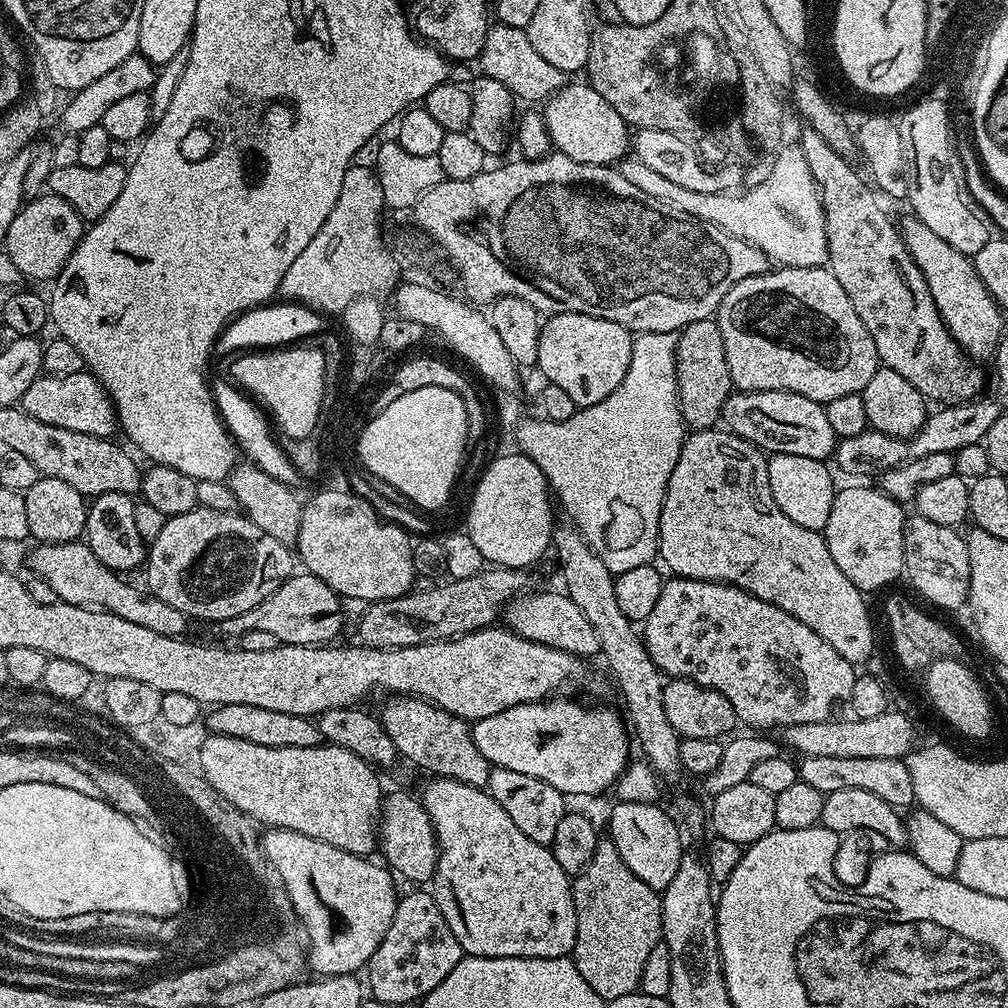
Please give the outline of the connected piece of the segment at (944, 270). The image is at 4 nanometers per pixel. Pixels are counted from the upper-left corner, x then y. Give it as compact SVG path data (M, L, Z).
M908 214L904 221L899 221L898 227L906 250L910 250L918 270L922 270L926 286L930 286L934 306L938 306L938 314L942 314L952 337L969 356L991 357L1002 335L1002 309L990 290L986 290L982 278L978 278L975 263L961 252L955 252L950 242L942 242L942 238L938 238L938 234L934 234L934 230L916 219L915 215Z

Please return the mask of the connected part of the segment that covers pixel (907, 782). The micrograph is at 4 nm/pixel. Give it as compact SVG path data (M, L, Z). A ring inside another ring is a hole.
M805 756L798 764L798 778L806 782L806 786L814 786L814 790L825 794L834 790L870 790L870 794L878 794L882 802L897 810L908 810L916 804L914 781L910 779L908 761L904 758Z

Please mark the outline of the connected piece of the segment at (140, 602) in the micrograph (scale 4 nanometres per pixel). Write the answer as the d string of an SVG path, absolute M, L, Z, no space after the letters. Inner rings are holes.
M80 540L36 546L32 552L32 568L48 583L57 601L113 612L118 618L126 618L126 622L146 626L146 630L154 630L158 634L183 637L187 633L184 631L190 624L190 617L182 610L170 606L170 602L162 602L162 598L143 587L140 589L127 584L123 575L110 571L102 562L98 562L94 550Z

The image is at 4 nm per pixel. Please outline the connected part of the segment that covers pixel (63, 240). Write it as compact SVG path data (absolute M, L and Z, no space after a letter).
M41 194L29 199L14 222L10 222L10 230L2 241L2 248L7 252L10 262L18 266L21 277L52 282L66 266L70 254L74 254L85 231L85 220L77 214L74 206L70 206L70 202L51 194Z

